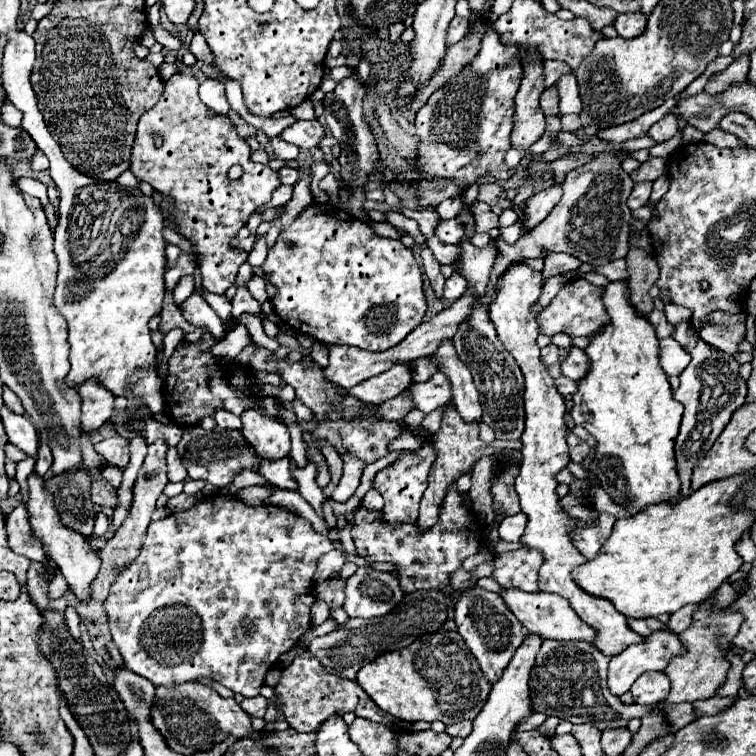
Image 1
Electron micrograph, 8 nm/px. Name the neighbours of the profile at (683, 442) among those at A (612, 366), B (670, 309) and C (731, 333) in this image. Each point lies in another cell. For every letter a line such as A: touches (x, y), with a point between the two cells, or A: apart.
A: touches (674, 442)
B: touches (682, 322)
C: touches (712, 346)

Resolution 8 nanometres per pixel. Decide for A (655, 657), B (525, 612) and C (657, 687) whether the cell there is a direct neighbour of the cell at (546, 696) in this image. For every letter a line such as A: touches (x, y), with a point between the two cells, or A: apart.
A: touches (606, 679)
B: touches (578, 640)
C: touches (644, 704)

